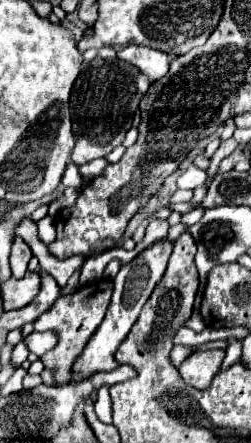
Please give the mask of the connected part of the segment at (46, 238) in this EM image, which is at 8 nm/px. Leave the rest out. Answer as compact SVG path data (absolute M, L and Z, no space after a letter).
M49 215L36 223L38 234L46 246L48 246L56 238L56 228L54 224L55 219Z

